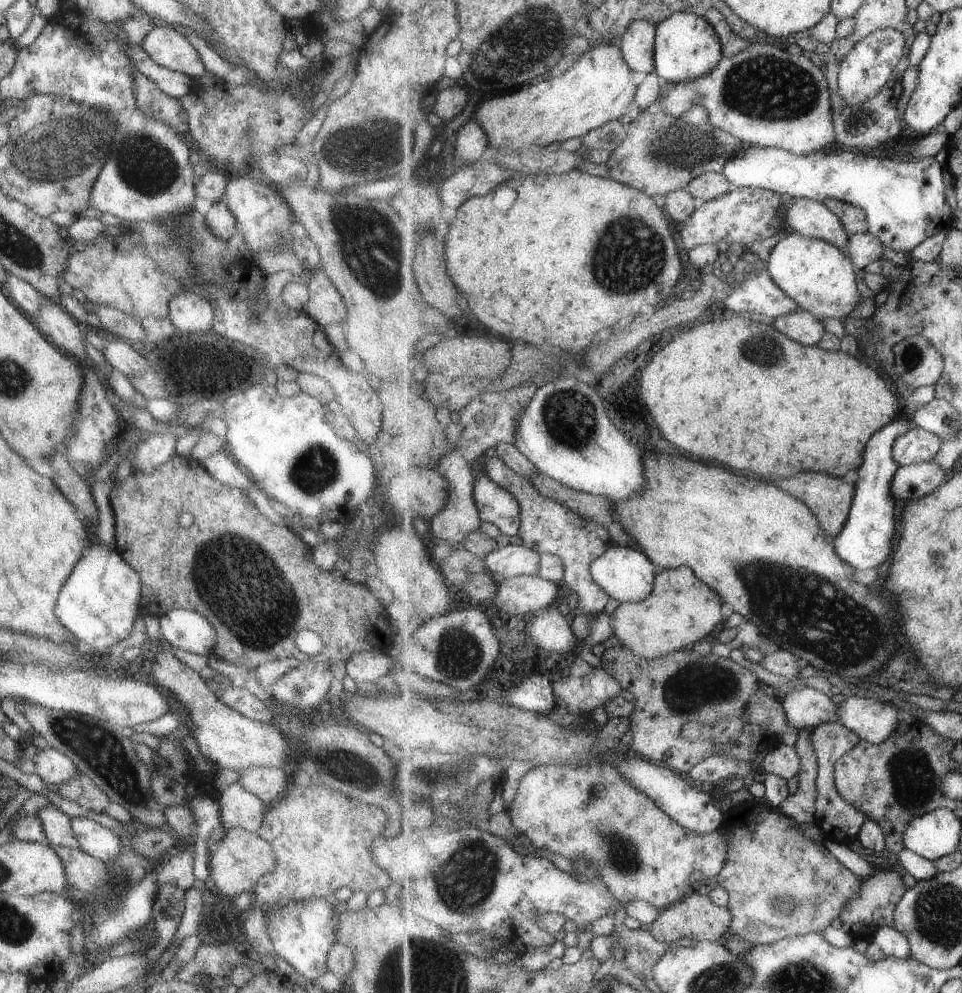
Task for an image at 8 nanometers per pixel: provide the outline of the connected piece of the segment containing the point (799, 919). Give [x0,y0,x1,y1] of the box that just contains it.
[714,800,864,945]

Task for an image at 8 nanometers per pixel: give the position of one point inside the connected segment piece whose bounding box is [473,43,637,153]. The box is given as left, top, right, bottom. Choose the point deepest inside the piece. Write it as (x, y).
(599, 89)

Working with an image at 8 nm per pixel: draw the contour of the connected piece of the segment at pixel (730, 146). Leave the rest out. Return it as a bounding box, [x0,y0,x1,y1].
[607,106,748,196]

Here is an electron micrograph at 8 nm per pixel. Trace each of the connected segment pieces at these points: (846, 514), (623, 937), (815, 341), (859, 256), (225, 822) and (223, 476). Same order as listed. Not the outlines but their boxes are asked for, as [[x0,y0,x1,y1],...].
[[775,472,857,538],[610,906,699,977],[773,311,826,347],[848,231,885,271],[213,783,268,832],[199,450,257,490]]

